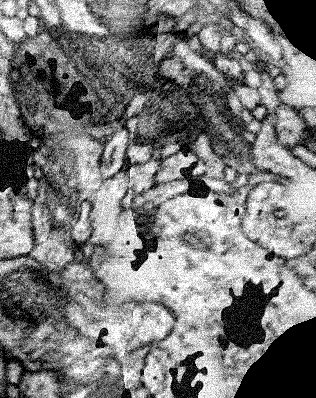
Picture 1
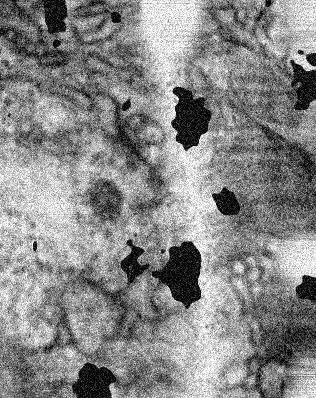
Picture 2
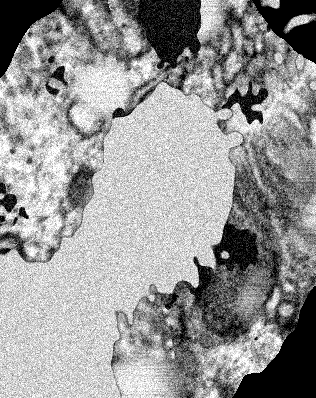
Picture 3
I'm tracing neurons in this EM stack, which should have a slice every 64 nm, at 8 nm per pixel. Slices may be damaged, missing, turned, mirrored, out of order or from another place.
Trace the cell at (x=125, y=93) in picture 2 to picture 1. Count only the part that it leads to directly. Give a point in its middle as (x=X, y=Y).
(x=266, y=152)

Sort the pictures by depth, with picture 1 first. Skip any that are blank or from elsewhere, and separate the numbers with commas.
1, 2, 3

